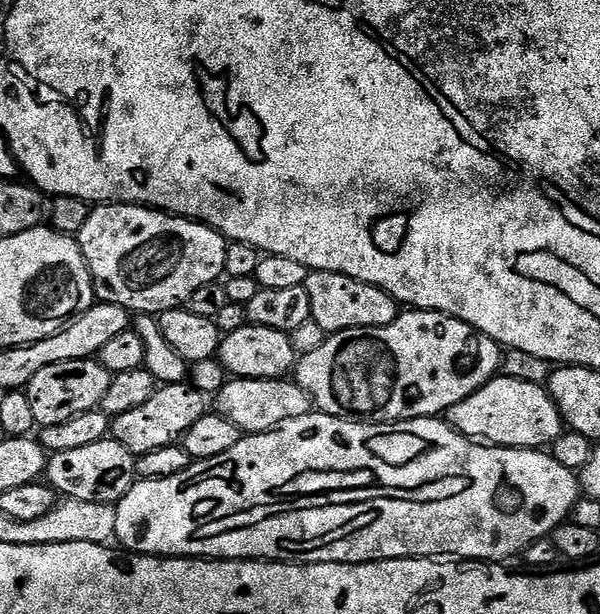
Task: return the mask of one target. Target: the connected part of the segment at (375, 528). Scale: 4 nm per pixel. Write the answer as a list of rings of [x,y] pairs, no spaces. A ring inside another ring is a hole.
[[[311,413],[304,417],[296,417],[287,423],[281,423],[279,427],[275,427],[273,431],[265,431],[259,435],[246,435],[236,445],[232,445],[232,449],[228,449],[228,453],[220,453],[220,457],[212,457],[211,459],[200,459],[191,462],[188,469],[184,469],[184,473],[176,473],[172,477],[164,477],[163,479],[138,479],[132,489],[128,489],[128,493],[117,503],[116,513],[116,529],[114,539],[122,542],[127,552],[137,553],[140,555],[152,555],[155,557],[197,557],[199,559],[236,559],[239,561],[273,561],[275,563],[379,563],[382,559],[432,559],[435,557],[453,557],[459,561],[510,561],[513,555],[521,556],[528,549],[528,545],[532,545],[538,539],[545,539],[553,536],[553,533],[561,523],[567,522],[571,518],[570,515],[574,511],[574,506],[578,503],[578,495],[580,496],[580,479],[575,472],[567,469],[564,465],[560,465],[560,461],[554,459],[553,454],[547,453],[542,449],[523,449],[520,447],[496,447],[487,445],[481,441],[468,439],[454,430],[449,423],[438,417],[429,419],[401,419],[399,423],[368,423],[365,421],[355,421],[353,419],[337,419],[331,415],[323,415],[321,413]]]

